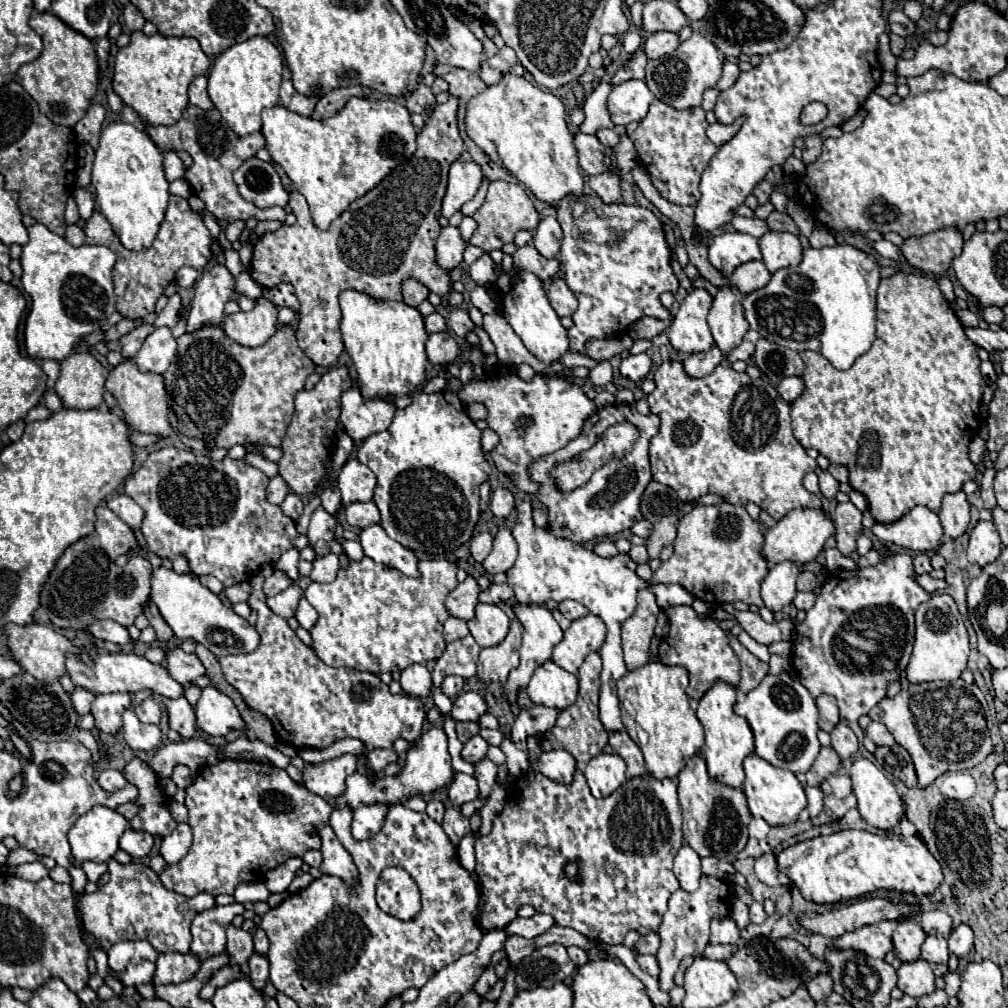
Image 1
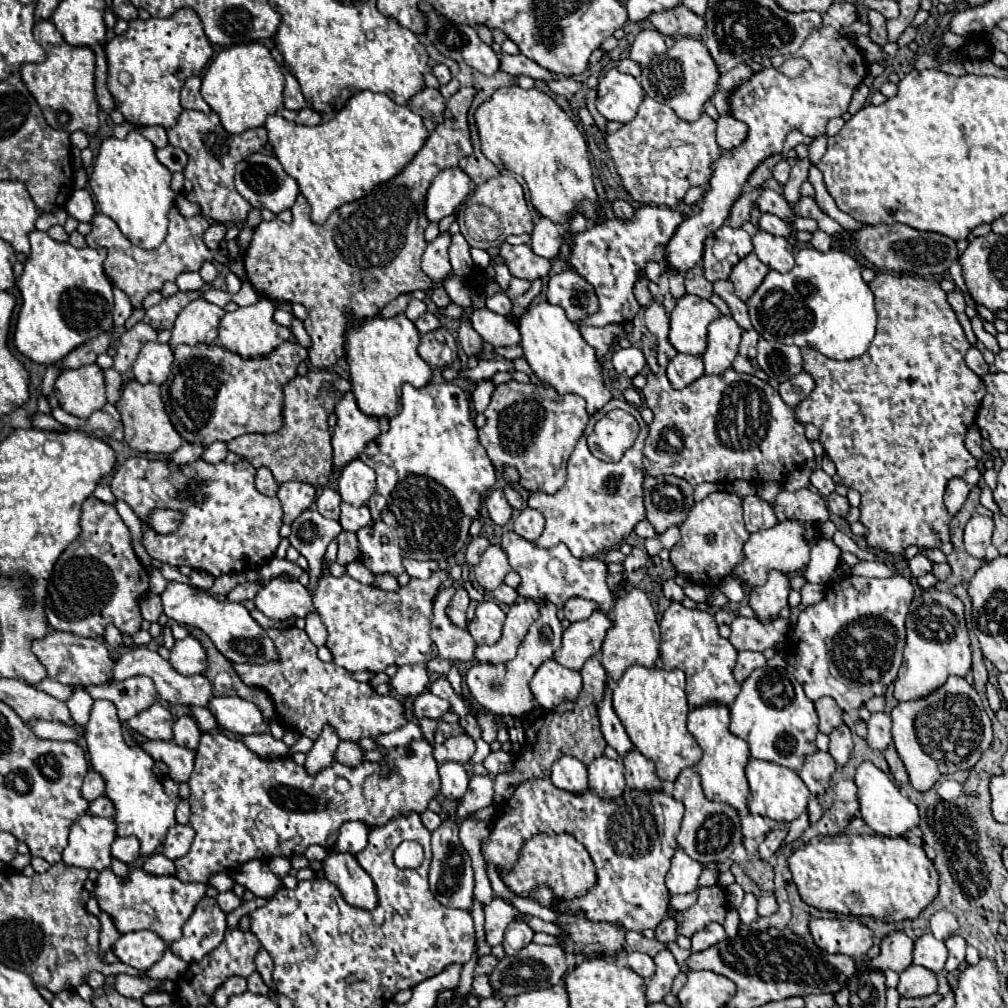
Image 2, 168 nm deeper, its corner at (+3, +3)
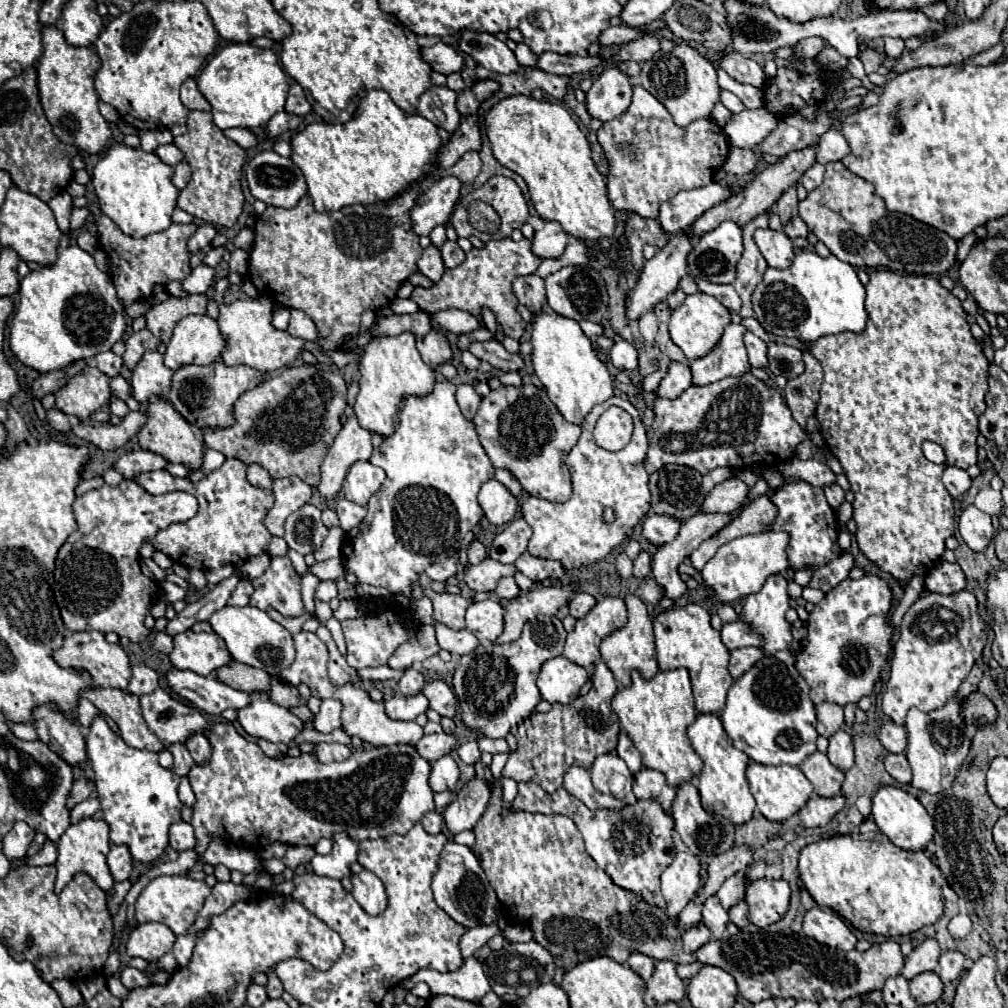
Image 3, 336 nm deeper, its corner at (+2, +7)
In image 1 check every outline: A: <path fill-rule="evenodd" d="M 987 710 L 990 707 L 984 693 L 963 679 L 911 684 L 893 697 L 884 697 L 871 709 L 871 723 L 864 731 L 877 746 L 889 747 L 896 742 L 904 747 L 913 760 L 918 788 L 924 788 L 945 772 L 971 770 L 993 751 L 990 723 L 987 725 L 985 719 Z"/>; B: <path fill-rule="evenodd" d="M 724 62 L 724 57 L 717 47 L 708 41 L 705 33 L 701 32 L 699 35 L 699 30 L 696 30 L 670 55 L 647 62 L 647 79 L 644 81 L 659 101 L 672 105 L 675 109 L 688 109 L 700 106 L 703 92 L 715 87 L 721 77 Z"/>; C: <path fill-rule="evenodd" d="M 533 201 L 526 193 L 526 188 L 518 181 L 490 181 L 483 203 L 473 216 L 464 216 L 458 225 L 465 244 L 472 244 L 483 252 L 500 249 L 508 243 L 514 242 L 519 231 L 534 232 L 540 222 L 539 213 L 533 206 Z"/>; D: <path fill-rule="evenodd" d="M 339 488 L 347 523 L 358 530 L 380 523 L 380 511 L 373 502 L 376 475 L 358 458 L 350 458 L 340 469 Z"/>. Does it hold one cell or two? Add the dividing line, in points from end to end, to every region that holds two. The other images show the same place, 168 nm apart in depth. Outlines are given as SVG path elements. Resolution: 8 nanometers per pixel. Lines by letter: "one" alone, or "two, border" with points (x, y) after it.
A: two, border (871, 720), (879, 721), (896, 741)
B: one
C: two, border (472, 216), (476, 222), (476, 227), (468, 238), (469, 243)
D: two, border (371, 500), (355, 501), (344, 506)

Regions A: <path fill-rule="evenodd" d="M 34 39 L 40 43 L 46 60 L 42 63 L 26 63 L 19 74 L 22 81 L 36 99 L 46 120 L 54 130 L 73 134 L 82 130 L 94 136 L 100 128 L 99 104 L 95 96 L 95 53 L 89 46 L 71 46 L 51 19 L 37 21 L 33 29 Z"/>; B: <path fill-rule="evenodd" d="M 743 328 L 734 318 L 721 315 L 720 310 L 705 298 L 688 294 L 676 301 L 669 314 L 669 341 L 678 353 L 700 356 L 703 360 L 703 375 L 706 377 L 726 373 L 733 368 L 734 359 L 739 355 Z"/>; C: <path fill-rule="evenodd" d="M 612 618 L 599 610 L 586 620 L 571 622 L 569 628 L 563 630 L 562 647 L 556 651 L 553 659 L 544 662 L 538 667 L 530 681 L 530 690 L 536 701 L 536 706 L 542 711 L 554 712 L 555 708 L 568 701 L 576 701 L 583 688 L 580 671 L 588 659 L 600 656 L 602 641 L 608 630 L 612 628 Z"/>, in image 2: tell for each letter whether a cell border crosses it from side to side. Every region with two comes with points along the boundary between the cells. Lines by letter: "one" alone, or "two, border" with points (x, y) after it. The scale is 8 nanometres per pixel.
A: one
B: two, border (720, 314), (707, 326), (707, 344), (701, 357)
C: two, border (552, 659), (555, 659), (565, 667), (578, 671)

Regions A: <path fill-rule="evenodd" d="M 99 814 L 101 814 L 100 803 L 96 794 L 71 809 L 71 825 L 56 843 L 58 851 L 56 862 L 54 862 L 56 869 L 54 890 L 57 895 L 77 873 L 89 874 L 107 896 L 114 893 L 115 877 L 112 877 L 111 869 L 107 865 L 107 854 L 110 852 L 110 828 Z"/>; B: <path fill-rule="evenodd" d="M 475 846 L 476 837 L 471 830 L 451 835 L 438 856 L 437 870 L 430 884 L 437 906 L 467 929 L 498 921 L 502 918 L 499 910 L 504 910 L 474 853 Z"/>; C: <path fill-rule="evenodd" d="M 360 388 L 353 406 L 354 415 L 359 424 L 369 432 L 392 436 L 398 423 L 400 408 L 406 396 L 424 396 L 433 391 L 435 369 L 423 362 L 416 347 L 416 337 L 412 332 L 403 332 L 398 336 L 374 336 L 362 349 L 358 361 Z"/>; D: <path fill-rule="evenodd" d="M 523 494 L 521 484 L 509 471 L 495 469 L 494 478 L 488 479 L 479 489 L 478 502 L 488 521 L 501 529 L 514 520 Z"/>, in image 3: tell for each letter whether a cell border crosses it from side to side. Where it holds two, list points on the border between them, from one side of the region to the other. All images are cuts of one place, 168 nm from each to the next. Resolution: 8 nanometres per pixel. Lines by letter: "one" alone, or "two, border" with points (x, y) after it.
A: two, border (99, 815), (83, 817), (71, 825)
B: two, border (450, 837), (459, 843), (467, 845), (473, 851)
C: one
D: two, border (494, 478), (507, 488), (519, 498)

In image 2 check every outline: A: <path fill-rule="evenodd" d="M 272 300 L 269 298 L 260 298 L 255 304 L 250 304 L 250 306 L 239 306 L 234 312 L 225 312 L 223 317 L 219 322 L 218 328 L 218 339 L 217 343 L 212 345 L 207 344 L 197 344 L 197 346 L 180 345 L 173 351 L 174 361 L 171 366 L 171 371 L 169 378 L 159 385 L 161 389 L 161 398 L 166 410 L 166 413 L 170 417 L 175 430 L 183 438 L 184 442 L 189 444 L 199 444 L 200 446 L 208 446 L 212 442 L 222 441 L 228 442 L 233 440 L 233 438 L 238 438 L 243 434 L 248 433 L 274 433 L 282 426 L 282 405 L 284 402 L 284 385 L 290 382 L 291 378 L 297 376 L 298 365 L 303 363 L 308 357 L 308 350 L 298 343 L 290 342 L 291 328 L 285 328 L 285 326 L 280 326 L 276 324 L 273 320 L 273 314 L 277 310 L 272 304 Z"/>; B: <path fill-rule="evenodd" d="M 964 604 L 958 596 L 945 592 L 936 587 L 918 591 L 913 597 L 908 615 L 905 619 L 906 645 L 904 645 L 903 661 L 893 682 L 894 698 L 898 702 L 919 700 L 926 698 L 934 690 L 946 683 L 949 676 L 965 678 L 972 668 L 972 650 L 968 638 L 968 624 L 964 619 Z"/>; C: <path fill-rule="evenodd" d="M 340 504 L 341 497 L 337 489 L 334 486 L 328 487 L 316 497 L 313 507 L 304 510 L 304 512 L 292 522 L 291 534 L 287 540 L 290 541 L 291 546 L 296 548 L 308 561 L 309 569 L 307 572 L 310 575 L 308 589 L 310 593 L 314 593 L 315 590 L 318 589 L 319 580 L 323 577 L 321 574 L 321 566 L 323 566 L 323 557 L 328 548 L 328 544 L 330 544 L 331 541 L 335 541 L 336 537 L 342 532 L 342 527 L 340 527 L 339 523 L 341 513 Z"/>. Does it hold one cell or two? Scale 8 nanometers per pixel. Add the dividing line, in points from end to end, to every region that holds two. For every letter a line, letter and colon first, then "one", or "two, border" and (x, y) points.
A: two, border (218, 341), (229, 351), (245, 358), (263, 357), (283, 341), (288, 341)
B: one
C: two, border (314, 506), (324, 517), (338, 521)

